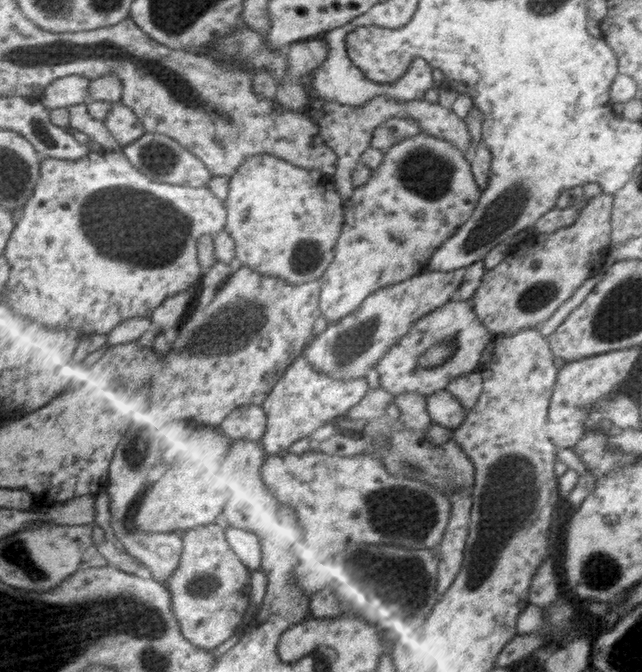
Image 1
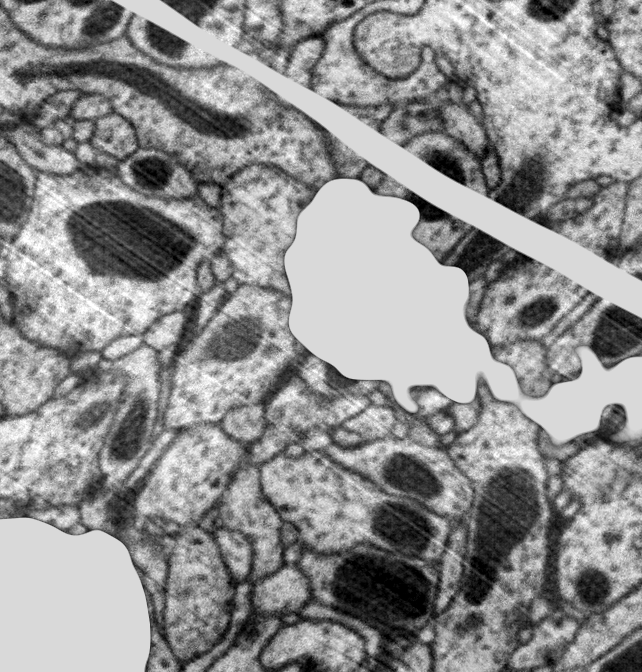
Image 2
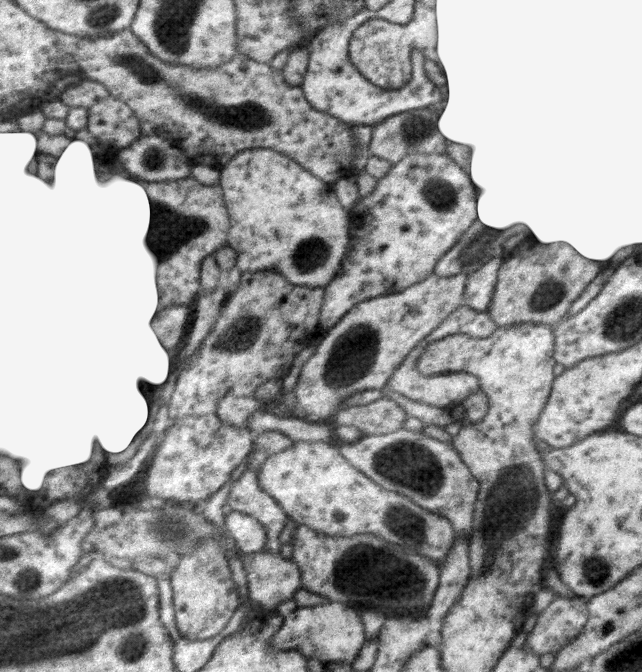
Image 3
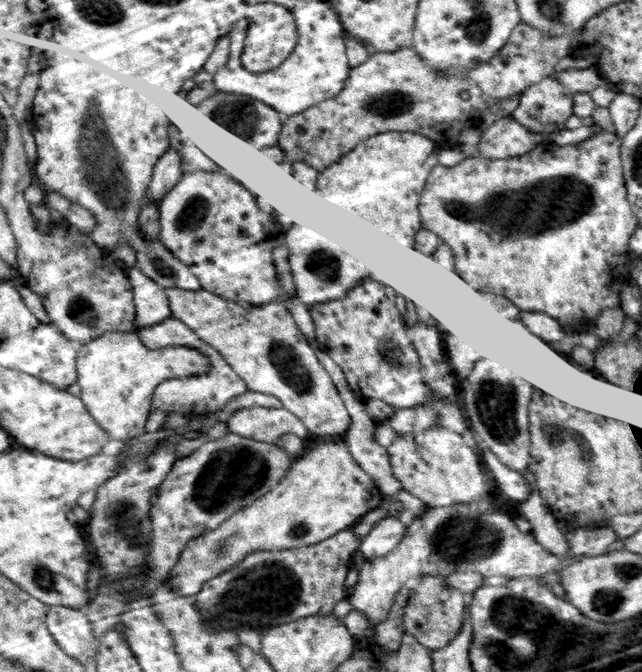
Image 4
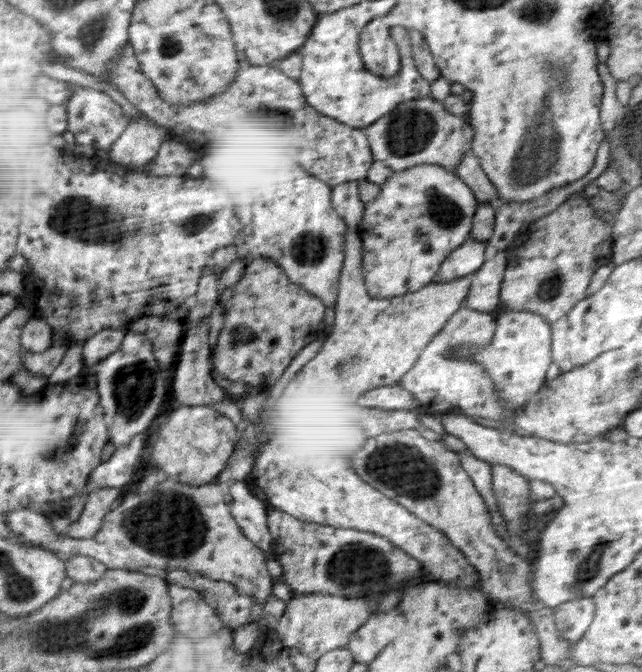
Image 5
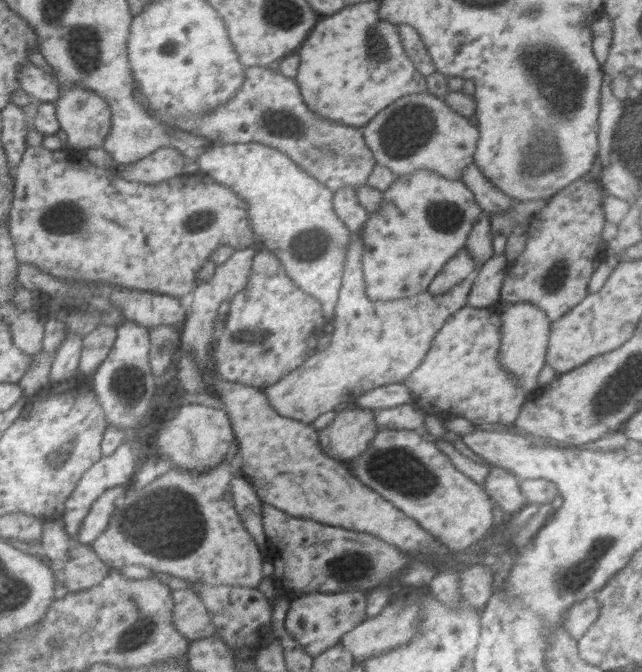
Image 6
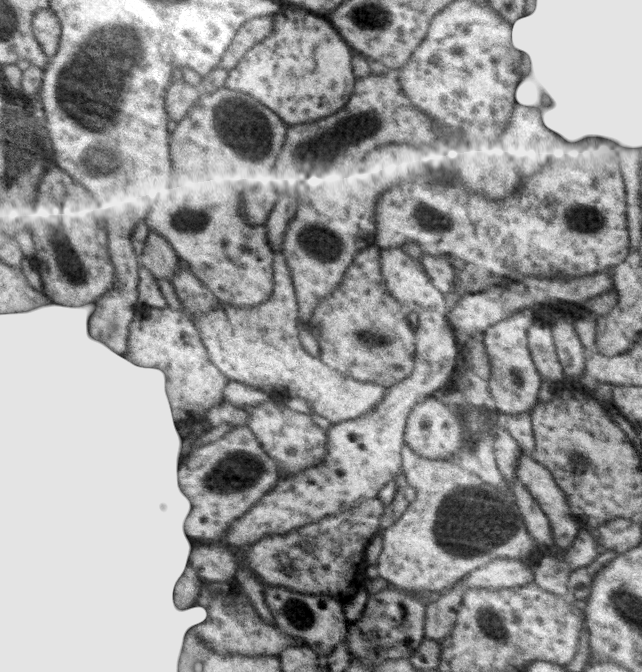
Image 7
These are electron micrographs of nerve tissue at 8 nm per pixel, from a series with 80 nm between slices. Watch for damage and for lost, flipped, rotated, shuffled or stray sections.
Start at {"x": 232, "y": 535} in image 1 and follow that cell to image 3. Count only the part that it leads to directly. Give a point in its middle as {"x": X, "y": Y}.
{"x": 251, "y": 536}

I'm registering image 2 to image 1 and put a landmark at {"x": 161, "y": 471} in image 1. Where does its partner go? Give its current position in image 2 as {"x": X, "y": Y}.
{"x": 151, "y": 474}

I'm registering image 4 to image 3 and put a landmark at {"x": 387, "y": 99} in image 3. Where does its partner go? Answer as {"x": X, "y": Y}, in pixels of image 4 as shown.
{"x": 262, "y": 85}

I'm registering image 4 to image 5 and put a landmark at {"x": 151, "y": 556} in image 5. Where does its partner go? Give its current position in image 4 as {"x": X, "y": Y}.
{"x": 483, "y": 569}

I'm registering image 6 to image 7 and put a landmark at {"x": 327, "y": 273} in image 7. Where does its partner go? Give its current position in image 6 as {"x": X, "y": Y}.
{"x": 307, "y": 272}

